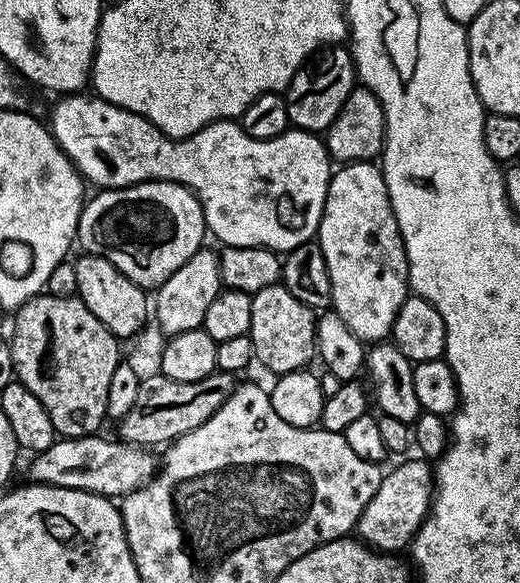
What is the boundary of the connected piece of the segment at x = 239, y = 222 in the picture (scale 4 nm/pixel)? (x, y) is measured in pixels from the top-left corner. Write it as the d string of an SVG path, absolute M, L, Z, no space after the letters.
M67 93L60 99L63 100L51 111L49 130L52 137L59 142L59 147L71 158L72 165L78 169L79 174L88 184L96 183L96 188L110 189L113 187L131 187L134 183L150 183L156 179L163 179L166 183L181 183L199 198L199 204L203 210L203 219L207 223L207 231L210 234L215 234L220 239L220 244L228 247L268 247L269 250L276 253L286 253L297 249L303 243L310 243L316 238L319 222L323 216L325 197L333 174L333 160L327 153L327 144L316 132L288 129L272 139L254 139L244 133L238 122L221 119L218 123L205 125L200 131L193 133L187 139L170 139L168 135L158 131L145 117L121 109L109 101L96 97L94 94Z

